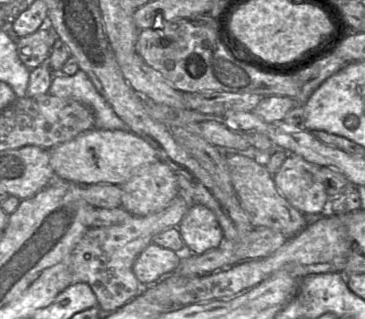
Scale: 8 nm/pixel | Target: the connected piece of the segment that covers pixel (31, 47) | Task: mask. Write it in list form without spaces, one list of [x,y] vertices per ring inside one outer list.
[[[43,27],[17,42],[17,53],[21,62],[30,70],[47,64],[50,52],[58,39],[54,30]]]

